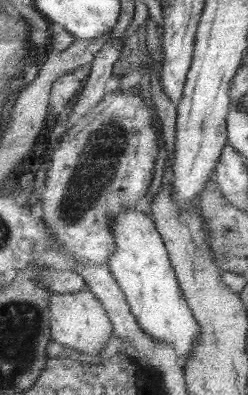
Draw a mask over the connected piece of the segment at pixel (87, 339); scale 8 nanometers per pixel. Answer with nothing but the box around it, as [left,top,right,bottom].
[50,289,114,355]

